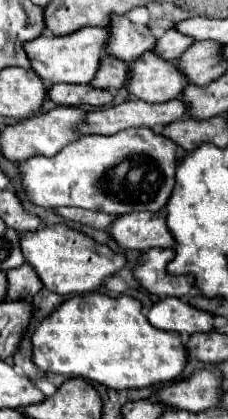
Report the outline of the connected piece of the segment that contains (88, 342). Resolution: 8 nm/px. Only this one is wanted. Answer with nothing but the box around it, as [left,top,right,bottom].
[32,293,188,389]

